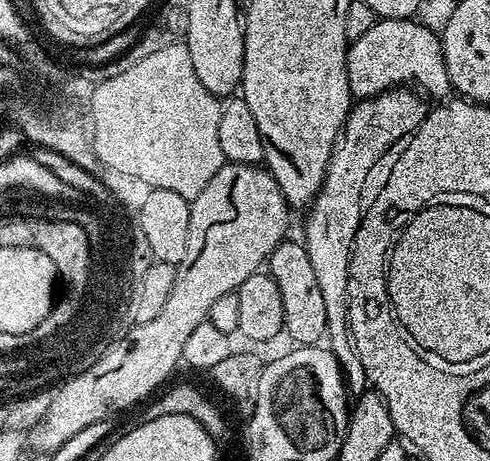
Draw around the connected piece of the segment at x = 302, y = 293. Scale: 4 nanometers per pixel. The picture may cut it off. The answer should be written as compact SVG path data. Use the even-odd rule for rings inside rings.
M284 239L269 258L271 278L279 285L283 308L282 332L288 333L296 346L315 347L324 340L327 332L325 303L321 300L321 287L317 287L317 277L313 275L304 244L291 240Z

